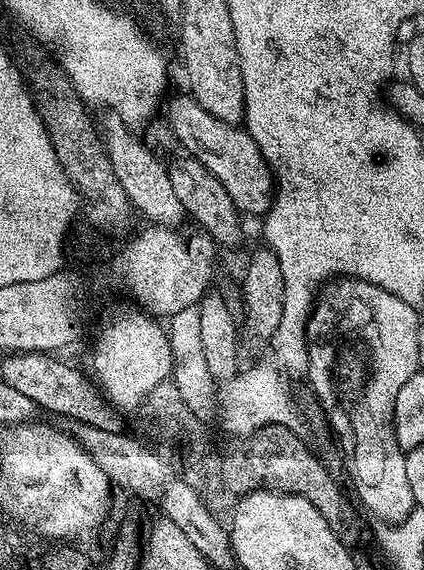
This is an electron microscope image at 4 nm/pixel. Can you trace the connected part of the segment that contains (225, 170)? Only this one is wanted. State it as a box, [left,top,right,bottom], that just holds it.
[164,93,275,217]

